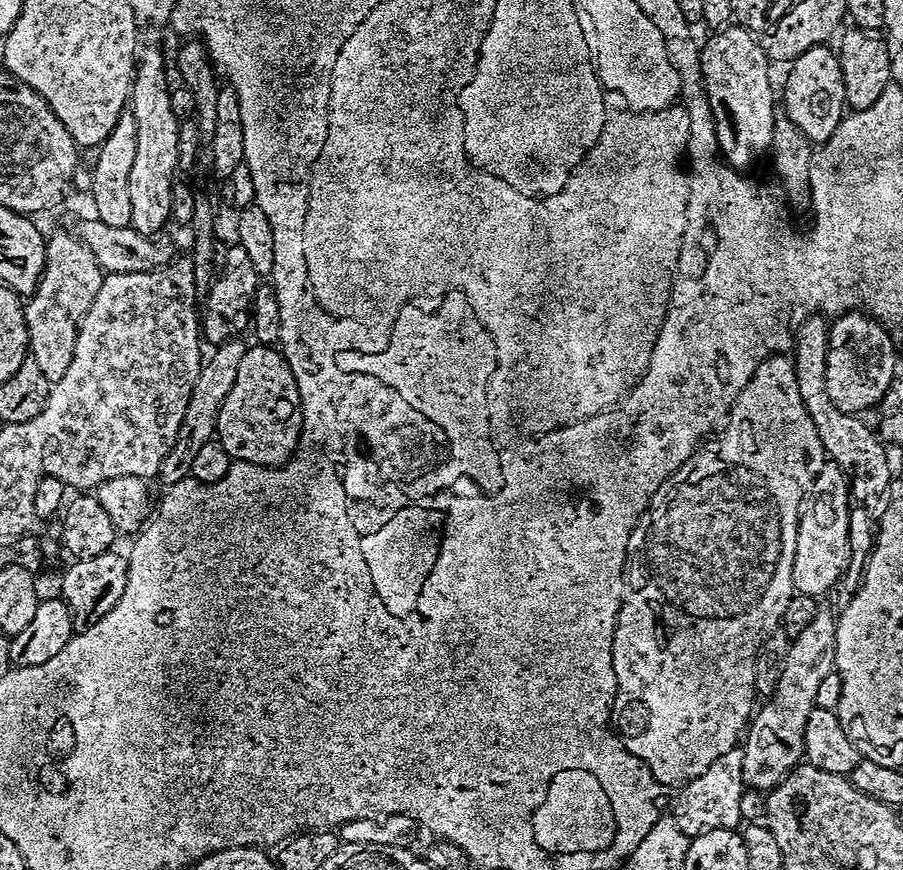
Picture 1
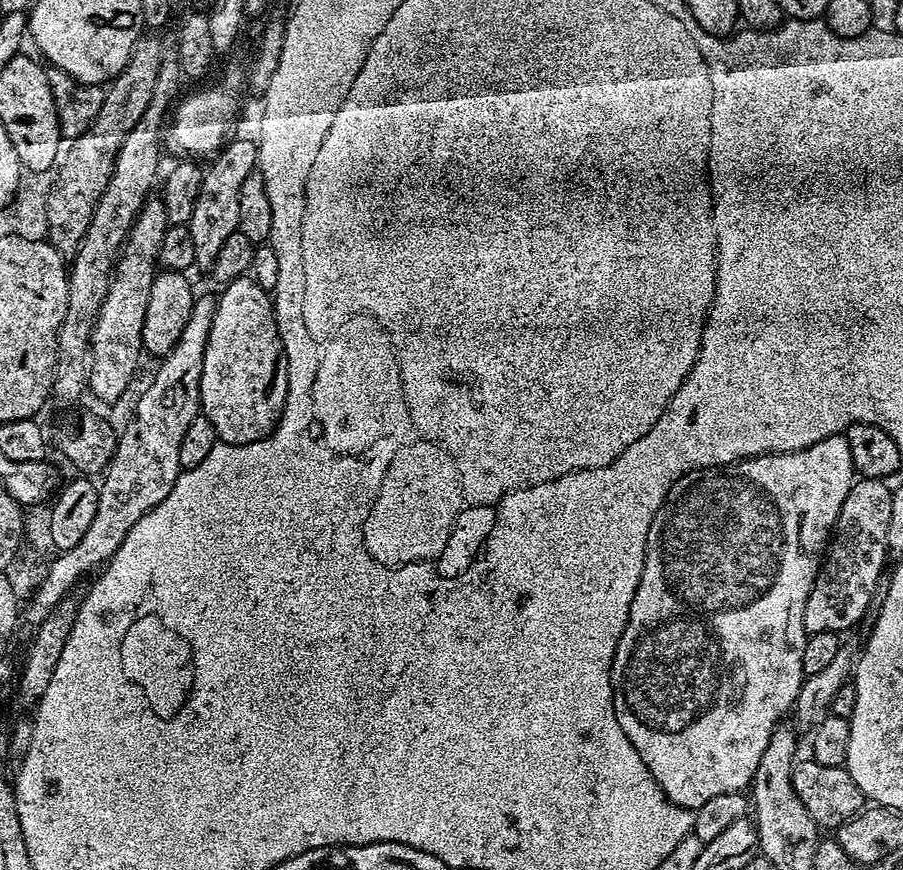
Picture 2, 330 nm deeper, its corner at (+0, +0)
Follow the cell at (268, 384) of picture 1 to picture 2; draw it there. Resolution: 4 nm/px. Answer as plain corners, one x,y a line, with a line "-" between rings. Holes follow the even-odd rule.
251,275
223,285
202,362
200,406
225,444
253,444
271,437
288,397
288,358
276,325
273,297

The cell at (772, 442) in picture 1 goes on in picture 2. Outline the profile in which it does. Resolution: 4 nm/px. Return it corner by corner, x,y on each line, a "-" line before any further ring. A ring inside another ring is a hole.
837,434
797,452
769,452
766,456
752,456
722,468
701,468
699,472
690,472
672,485
667,503
654,514
648,527
642,578
638,582
638,590
634,590
634,602
630,602
626,626
616,641
612,659
612,690
614,711
618,726
622,726
622,734
630,738
630,746
638,750
642,762
646,762
650,774
671,804
695,810
710,802
710,798
718,798
718,794
744,792
751,785
771,732
781,721
780,715
795,705
806,679
802,670
806,598
814,586
816,571
820,569
832,529
836,527
842,502
846,502
846,494
850,494
857,476
858,469
847,435

